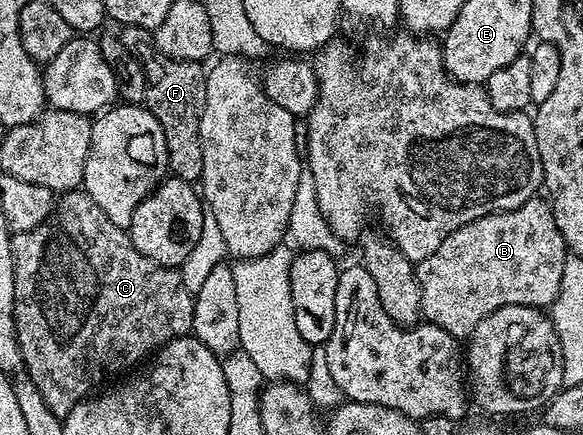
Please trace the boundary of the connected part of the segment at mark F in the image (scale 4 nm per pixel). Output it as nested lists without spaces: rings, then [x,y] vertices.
[[[153,52],[144,56],[142,64],[145,74],[144,107],[165,127],[165,140],[169,144],[169,171],[178,180],[200,181],[203,170],[201,133],[194,127],[194,118],[200,118],[205,109],[206,69],[197,62],[173,60]]]

